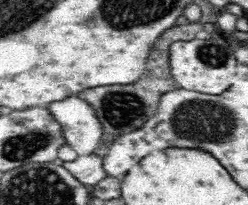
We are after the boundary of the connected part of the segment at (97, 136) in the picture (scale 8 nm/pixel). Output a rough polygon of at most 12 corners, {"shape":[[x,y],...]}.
{"shape":[[81,98],[47,106],[78,156],[102,145],[102,126]]}

